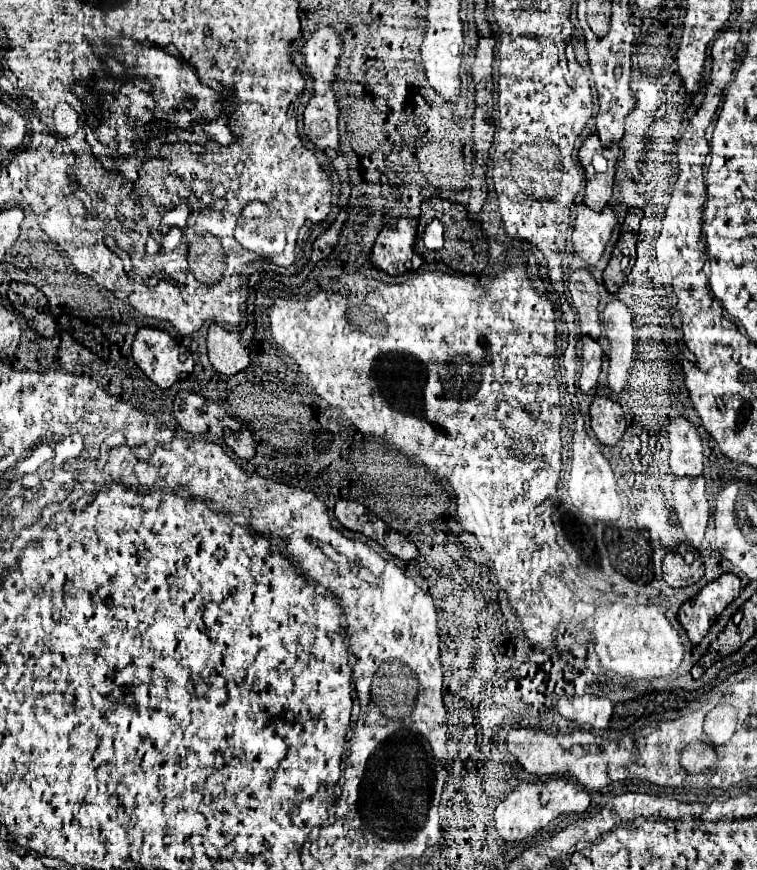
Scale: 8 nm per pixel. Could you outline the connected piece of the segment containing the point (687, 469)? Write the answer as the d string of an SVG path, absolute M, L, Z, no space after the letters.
M674 417L666 425L666 439L668 439L668 467L676 477L698 477L703 472L703 447L696 427L686 417Z

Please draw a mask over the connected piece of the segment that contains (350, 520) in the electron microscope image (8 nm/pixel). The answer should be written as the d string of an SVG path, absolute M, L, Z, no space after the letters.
M338 501L334 509L336 519L350 531L360 531L360 517L366 515L366 509L354 501Z

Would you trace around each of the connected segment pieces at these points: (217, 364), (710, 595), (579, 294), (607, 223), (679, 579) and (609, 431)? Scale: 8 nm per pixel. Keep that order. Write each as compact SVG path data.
M212 323L206 337L206 349L214 371L220 375L236 375L246 369L250 363L250 341L252 327L244 331L224 331Z
M724 573L710 581L700 593L688 599L678 613L678 621L688 633L690 641L698 645L720 613L740 595L740 579L734 573Z
M576 269L568 279L568 289L572 304L578 314L582 335L590 335L592 339L600 337L600 319L598 319L598 283L588 269Z
M584 203L576 207L572 243L576 253L588 265L596 265L600 261L614 225L616 225L616 215L608 205L602 211L592 211Z
M682 541L670 553L666 553L660 571L662 579L670 587L688 587L702 579L704 563L698 549L694 549L688 541Z
M594 397L590 405L590 425L602 445L616 445L626 428L622 405L608 397Z

